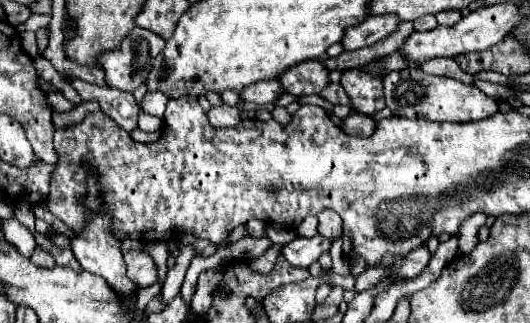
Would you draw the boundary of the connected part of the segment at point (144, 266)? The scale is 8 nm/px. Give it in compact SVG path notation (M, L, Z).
M128 250L124 254L128 278L138 284L138 288L146 288L158 282L158 268L152 256L144 250Z

